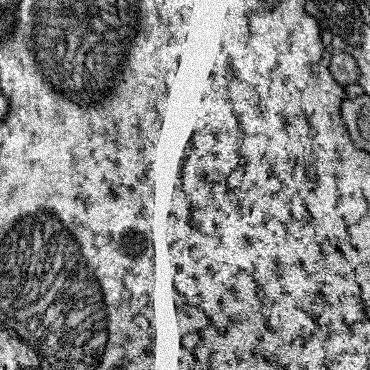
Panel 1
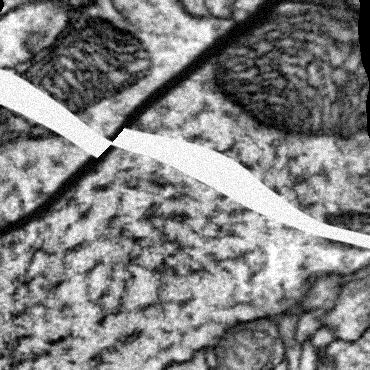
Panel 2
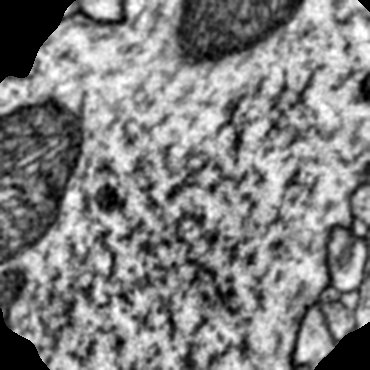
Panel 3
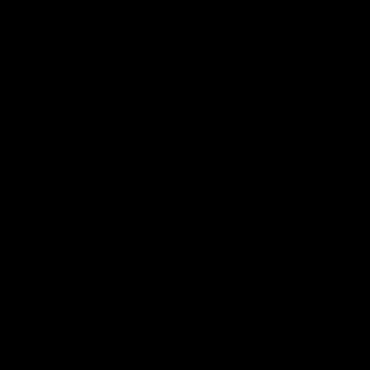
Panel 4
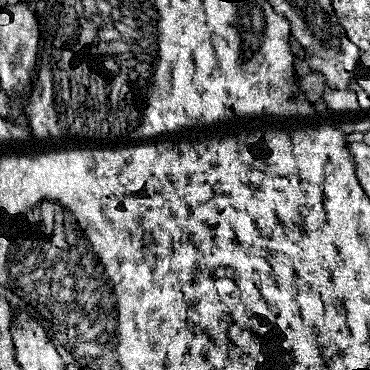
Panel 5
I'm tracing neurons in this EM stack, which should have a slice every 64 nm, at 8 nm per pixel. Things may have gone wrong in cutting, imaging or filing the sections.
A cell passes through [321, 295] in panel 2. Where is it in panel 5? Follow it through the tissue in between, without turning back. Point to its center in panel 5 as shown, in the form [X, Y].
[314, 83]

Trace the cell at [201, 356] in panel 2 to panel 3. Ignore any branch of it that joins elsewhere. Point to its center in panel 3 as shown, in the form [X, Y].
[315, 344]

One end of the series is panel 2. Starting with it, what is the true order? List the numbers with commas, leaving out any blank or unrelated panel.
2, 5, 1, 3

